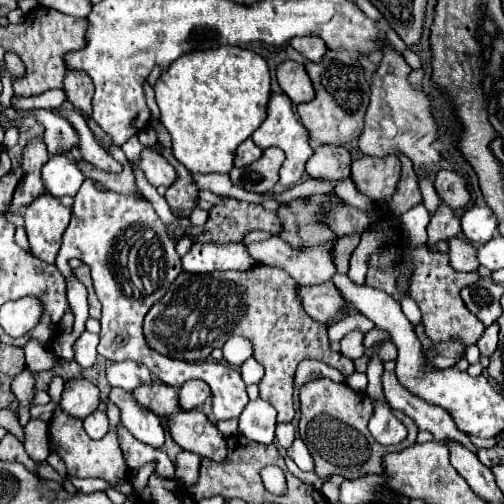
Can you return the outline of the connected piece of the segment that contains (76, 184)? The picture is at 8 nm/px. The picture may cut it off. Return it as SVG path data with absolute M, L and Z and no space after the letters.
M55 155L41 169L41 179L45 183L45 191L53 197L74 197L85 181L85 175L81 175L81 169L69 157Z

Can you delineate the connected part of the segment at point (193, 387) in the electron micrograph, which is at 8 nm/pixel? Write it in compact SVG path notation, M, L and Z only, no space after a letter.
M193 379L193 381L187 381L179 391L179 407L185 411L191 411L201 407L209 397L211 397L209 385L205 381Z

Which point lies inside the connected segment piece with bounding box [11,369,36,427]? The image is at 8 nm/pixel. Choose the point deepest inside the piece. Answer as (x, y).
(23, 385)

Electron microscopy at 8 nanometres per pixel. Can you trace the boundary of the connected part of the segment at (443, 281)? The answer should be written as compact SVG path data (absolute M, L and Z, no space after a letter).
M421 247L411 251L413 257L413 267L415 275L411 277L409 285L409 295L417 301L421 315L423 315L423 325L425 333L433 343L443 343L449 339L459 339L465 345L477 343L481 333L485 331L485 325L465 307L459 291L479 279L479 273L459 273L449 265L449 257L441 253L431 253L429 247Z

